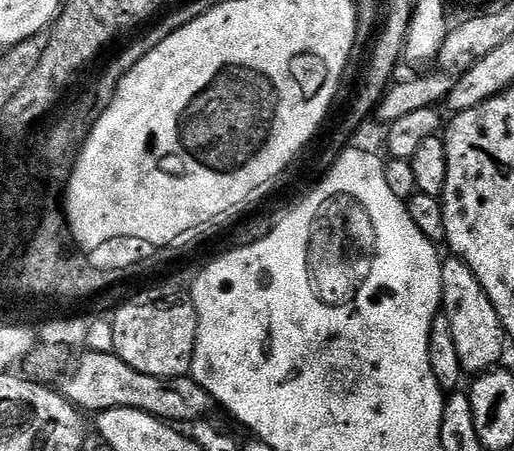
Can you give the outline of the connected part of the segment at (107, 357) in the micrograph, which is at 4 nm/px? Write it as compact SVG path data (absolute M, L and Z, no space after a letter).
M89 349L85 353L78 357L77 364L69 372L66 370L60 376L59 386L63 398L82 412L100 413L122 407L141 410L170 425L188 425L214 414L215 404L211 393L207 393L207 389L203 389L203 385L199 385L189 375L174 379L151 377L147 373L139 373L139 369L131 369L131 365L127 365L127 361L120 359L113 351L97 352Z

